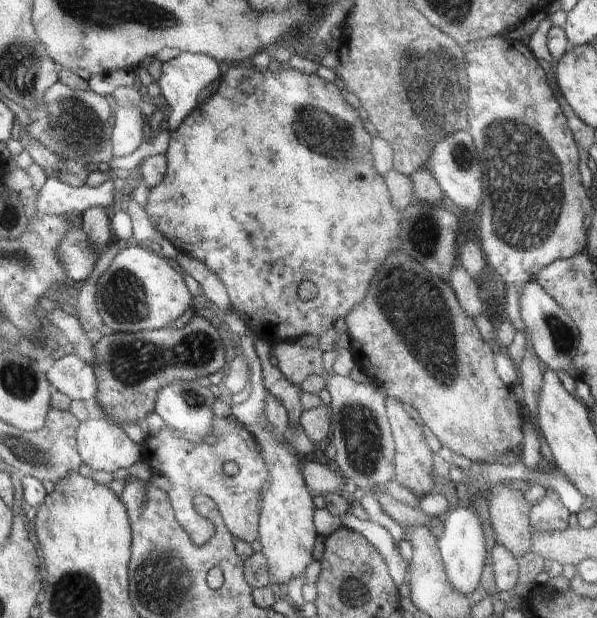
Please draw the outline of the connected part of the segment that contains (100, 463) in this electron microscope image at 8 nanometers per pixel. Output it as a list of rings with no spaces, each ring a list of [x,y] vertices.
[[[89,417],[81,422],[78,439],[81,459],[92,471],[115,473],[143,460],[143,447],[135,445],[123,428],[105,418],[97,421]]]

